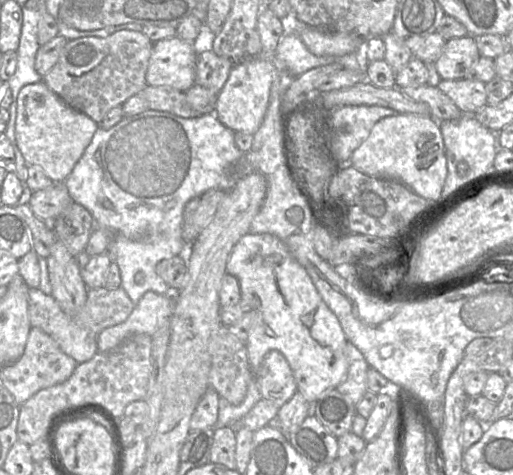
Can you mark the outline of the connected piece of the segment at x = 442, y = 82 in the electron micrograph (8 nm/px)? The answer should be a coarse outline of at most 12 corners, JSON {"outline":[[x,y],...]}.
{"outline":[[439,79],[436,87],[463,114],[487,105],[485,84]]}

